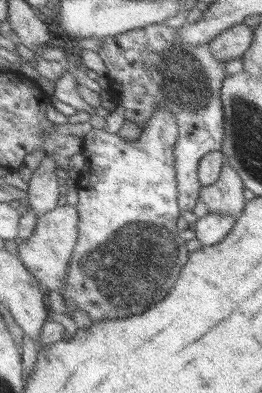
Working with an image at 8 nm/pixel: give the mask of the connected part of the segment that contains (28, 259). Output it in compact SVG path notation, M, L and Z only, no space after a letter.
M57 205L53 210L37 217L35 231L28 240L18 243L17 254L24 268L50 291L61 291L64 286L74 246L77 245L77 210L73 206Z

